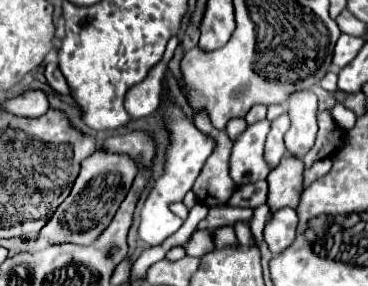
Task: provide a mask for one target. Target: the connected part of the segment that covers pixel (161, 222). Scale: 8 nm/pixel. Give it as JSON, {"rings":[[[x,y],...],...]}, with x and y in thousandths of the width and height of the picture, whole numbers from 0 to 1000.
{"rings":[[[459,371],[454,427],[459,427],[459,455],[465,455],[465,510],[454,524],[454,601],[443,608],[443,622],[432,622],[416,643],[416,657],[410,657],[399,699],[394,699],[394,720],[383,734],[378,825],[383,825],[383,839],[394,839],[410,860],[438,853],[454,825],[465,825],[470,811],[481,811],[492,797],[497,769],[459,734],[459,713],[492,706],[497,685],[524,657],[524,643],[530,643],[530,629],[535,629],[563,545],[579,531],[579,510],[584,510],[573,483],[563,483],[514,420],[497,413],[486,378]]]}

